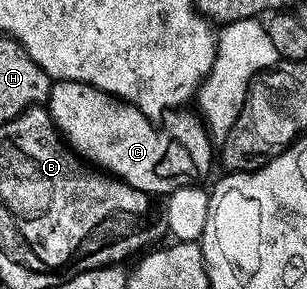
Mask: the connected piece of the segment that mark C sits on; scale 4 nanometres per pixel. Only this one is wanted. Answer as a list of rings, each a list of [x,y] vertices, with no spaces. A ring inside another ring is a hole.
[[[58,80],[49,92],[47,110],[53,116],[58,131],[74,151],[133,188],[142,189],[143,192],[152,195],[167,195],[176,188],[200,182],[200,178],[205,176],[211,167],[212,157],[213,160],[215,157],[214,148],[213,151],[211,149],[212,138],[206,124],[198,116],[196,118],[193,114],[187,113],[188,110],[185,109],[168,112],[156,125],[154,120],[146,117],[137,107],[116,100],[105,91],[87,86],[86,83]]]

